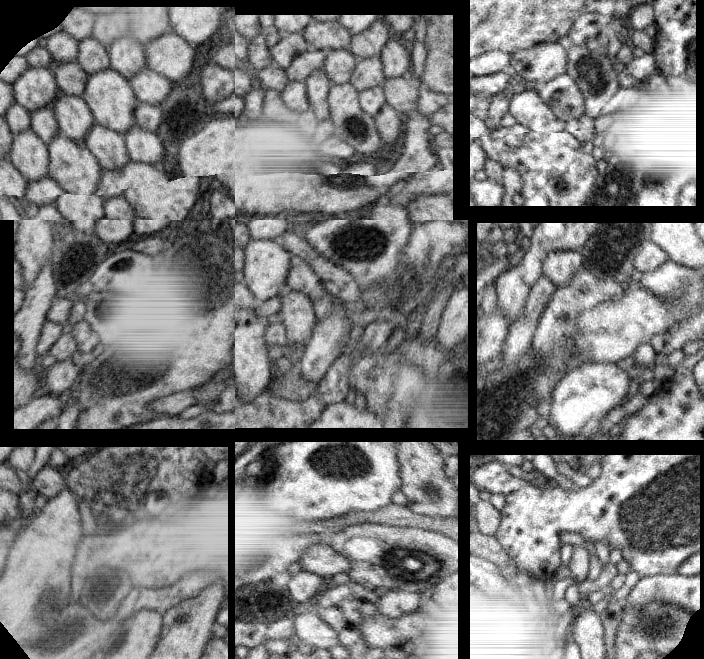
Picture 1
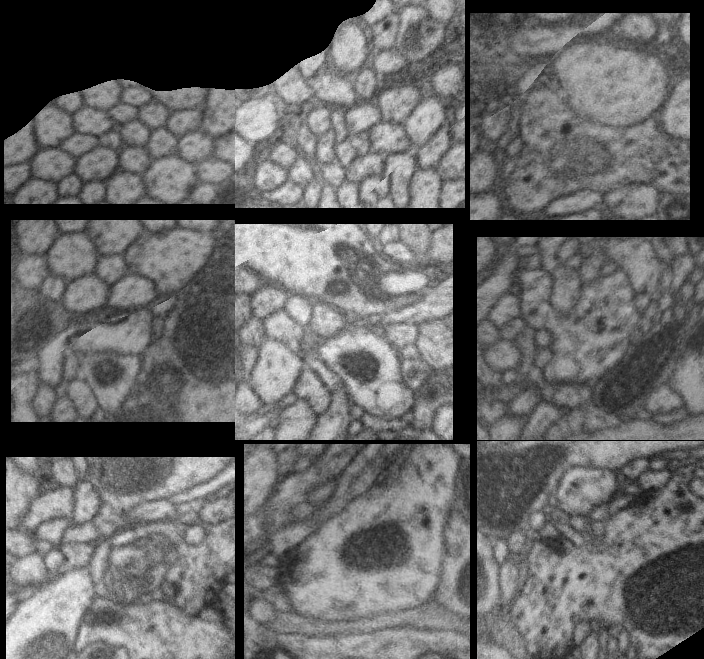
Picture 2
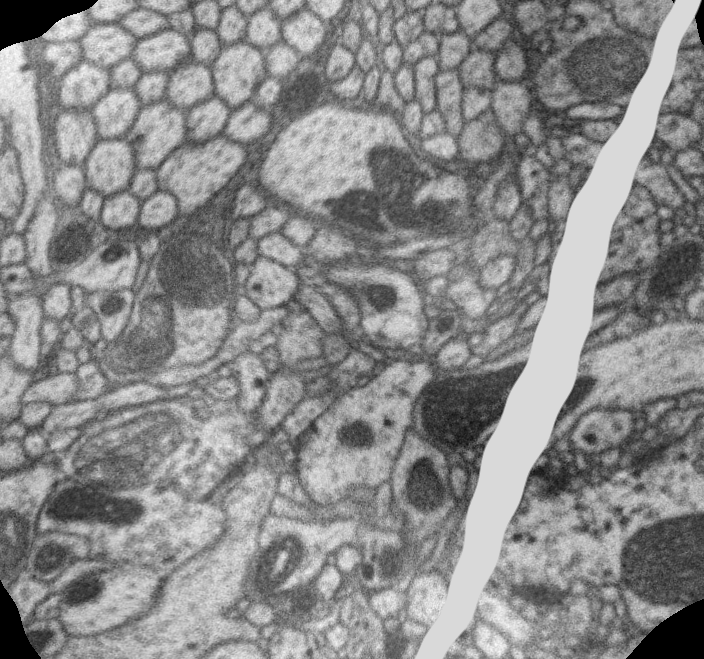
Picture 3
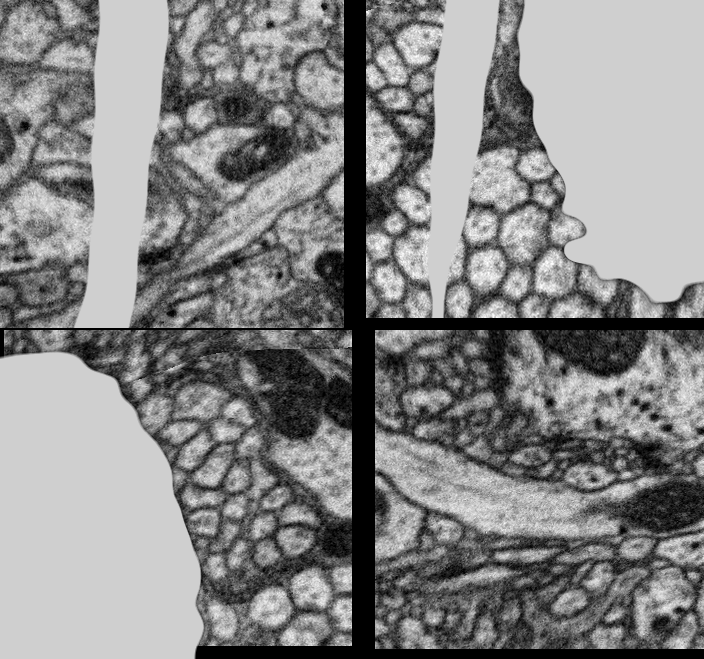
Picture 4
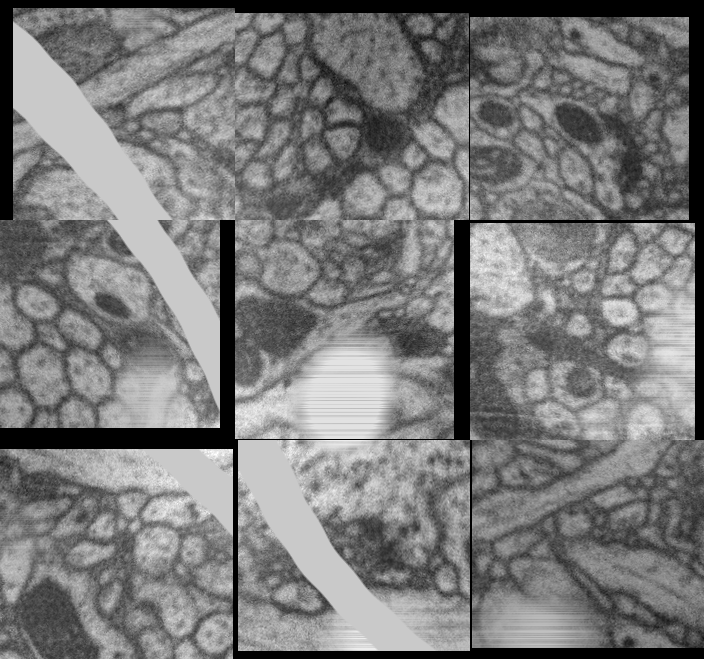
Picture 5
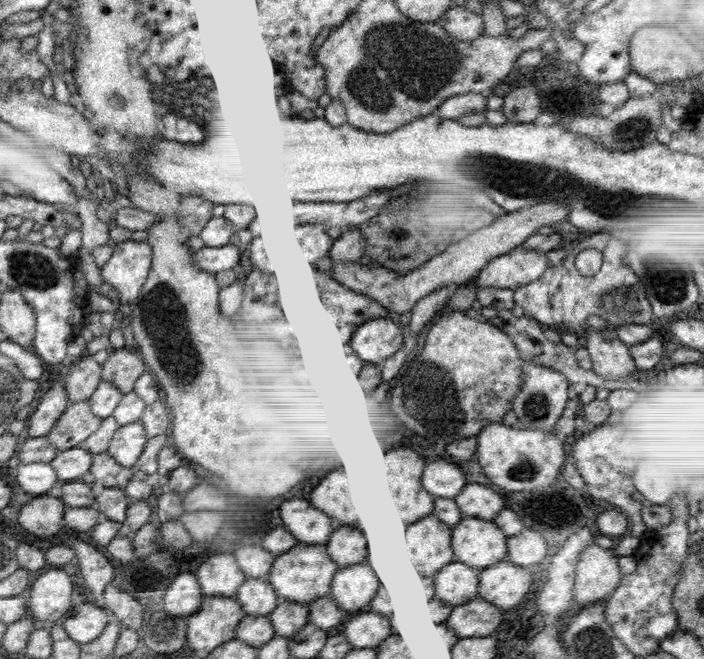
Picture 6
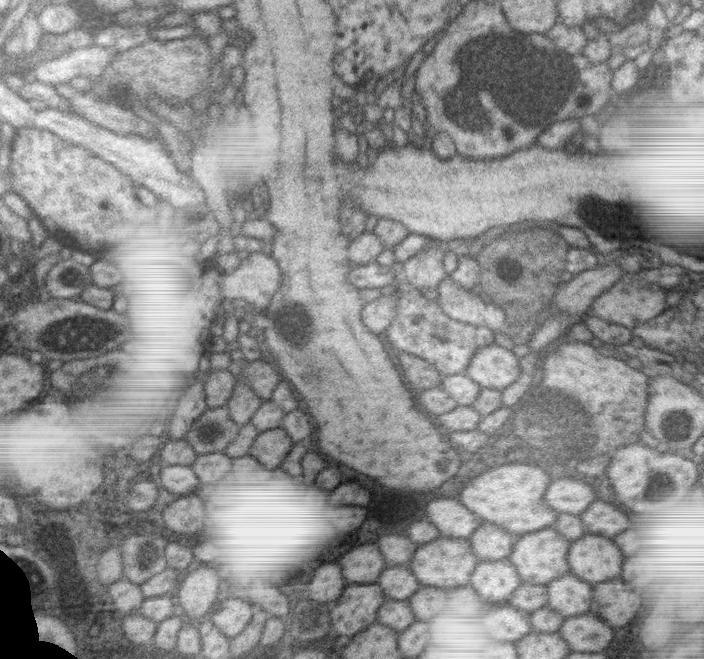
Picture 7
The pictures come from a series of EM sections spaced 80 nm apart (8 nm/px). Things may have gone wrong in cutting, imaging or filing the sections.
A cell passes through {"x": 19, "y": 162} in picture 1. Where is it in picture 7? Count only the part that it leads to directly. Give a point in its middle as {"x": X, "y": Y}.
{"x": 569, "y": 595}

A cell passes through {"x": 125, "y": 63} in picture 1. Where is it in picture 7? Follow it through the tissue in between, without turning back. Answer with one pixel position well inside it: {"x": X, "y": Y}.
{"x": 397, "y": 582}

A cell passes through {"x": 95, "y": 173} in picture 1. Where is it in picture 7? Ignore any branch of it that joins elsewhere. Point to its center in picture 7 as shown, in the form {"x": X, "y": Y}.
{"x": 538, "y": 557}

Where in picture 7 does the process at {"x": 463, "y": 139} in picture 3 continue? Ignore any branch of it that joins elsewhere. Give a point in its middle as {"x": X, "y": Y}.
{"x": 261, "y": 378}

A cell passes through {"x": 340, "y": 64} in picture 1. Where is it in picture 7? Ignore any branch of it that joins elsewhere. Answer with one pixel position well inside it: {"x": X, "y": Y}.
{"x": 209, "y": 468}

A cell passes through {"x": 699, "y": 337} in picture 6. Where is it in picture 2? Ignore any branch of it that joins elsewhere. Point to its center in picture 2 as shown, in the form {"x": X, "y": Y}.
{"x": 26, "y": 570}

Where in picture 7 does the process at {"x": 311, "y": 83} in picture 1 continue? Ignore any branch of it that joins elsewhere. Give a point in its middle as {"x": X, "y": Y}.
{"x": 272, "y": 445}

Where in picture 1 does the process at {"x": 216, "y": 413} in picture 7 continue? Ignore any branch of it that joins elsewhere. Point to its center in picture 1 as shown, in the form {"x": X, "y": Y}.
{"x": 369, "y": 72}

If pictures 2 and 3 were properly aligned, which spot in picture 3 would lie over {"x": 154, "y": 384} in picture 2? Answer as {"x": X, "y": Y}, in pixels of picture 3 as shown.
{"x": 144, "y": 310}

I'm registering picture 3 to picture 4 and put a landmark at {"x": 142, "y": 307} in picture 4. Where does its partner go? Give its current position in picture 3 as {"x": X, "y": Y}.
{"x": 286, "y": 387}

